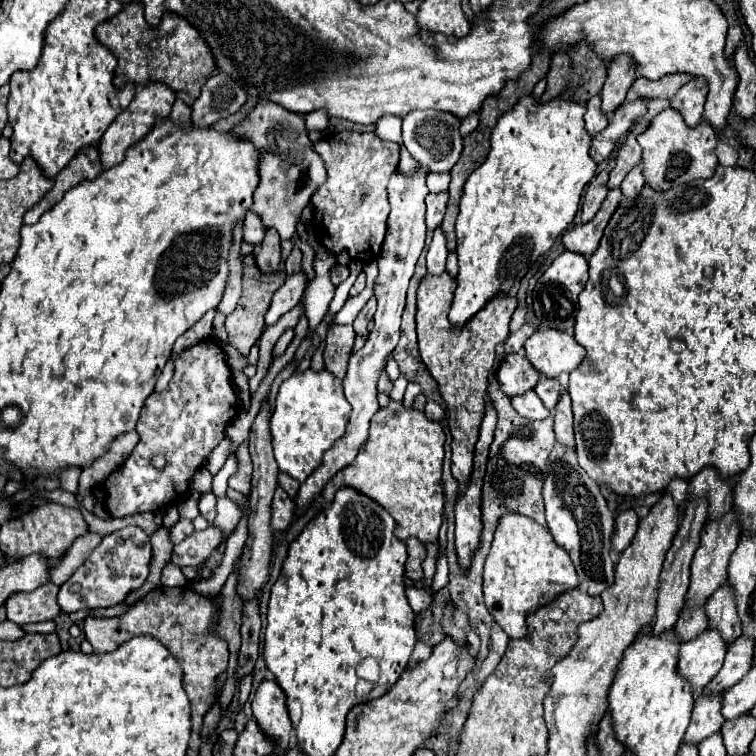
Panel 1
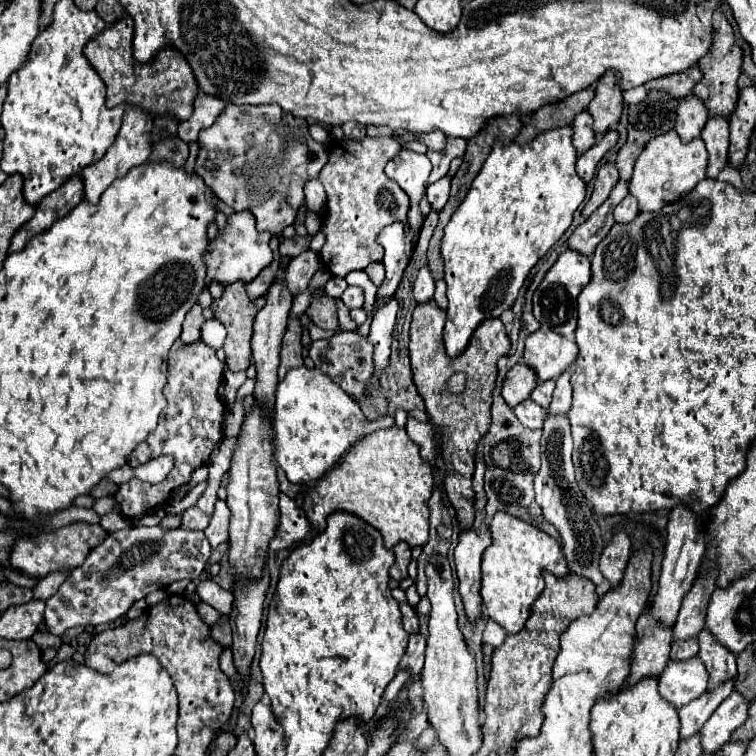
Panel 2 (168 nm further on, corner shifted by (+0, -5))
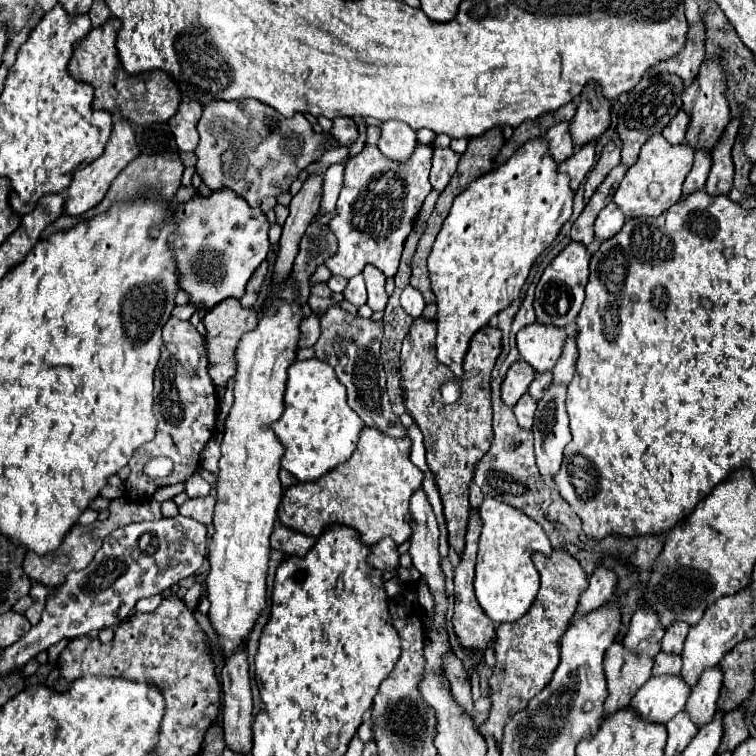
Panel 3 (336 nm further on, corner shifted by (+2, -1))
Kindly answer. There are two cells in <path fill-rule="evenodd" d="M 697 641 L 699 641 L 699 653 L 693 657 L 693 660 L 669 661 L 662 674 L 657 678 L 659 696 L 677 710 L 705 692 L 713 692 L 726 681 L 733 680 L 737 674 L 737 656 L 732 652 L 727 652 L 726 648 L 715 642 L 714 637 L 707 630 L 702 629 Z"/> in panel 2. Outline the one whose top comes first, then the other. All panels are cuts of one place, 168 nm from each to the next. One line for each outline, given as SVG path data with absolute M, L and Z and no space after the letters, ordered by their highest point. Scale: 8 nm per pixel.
M702 629L697 637L699 641L699 661L707 672L707 692L713 692L726 681L733 680L737 674L737 656L727 652L714 637Z
M699 657L687 661L669 661L658 679L658 694L675 709L707 692L707 672Z

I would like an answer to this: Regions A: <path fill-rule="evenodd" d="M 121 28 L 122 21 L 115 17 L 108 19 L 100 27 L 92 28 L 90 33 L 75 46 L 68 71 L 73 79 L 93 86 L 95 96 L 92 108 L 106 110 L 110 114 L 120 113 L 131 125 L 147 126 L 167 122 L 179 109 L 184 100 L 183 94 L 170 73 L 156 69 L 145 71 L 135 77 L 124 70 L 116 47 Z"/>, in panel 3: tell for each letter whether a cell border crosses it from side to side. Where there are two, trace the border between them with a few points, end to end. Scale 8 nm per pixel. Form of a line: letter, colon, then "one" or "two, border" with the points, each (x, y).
A: one

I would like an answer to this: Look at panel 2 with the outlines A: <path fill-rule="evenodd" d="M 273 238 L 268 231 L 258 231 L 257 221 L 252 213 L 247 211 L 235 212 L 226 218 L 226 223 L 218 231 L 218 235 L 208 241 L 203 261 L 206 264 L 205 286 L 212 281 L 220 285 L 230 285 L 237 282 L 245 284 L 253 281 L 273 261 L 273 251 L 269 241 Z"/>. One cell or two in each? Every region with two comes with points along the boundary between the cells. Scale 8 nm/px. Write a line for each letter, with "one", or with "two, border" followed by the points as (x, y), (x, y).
A: one

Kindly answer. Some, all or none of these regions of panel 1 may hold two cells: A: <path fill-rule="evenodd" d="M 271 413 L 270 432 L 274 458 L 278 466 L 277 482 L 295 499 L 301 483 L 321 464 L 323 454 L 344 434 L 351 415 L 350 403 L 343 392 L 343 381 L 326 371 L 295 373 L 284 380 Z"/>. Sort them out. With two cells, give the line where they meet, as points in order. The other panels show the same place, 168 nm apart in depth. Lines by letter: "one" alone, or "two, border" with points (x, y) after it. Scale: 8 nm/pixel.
A: two, border (279, 472), (287, 473), (300, 483)

